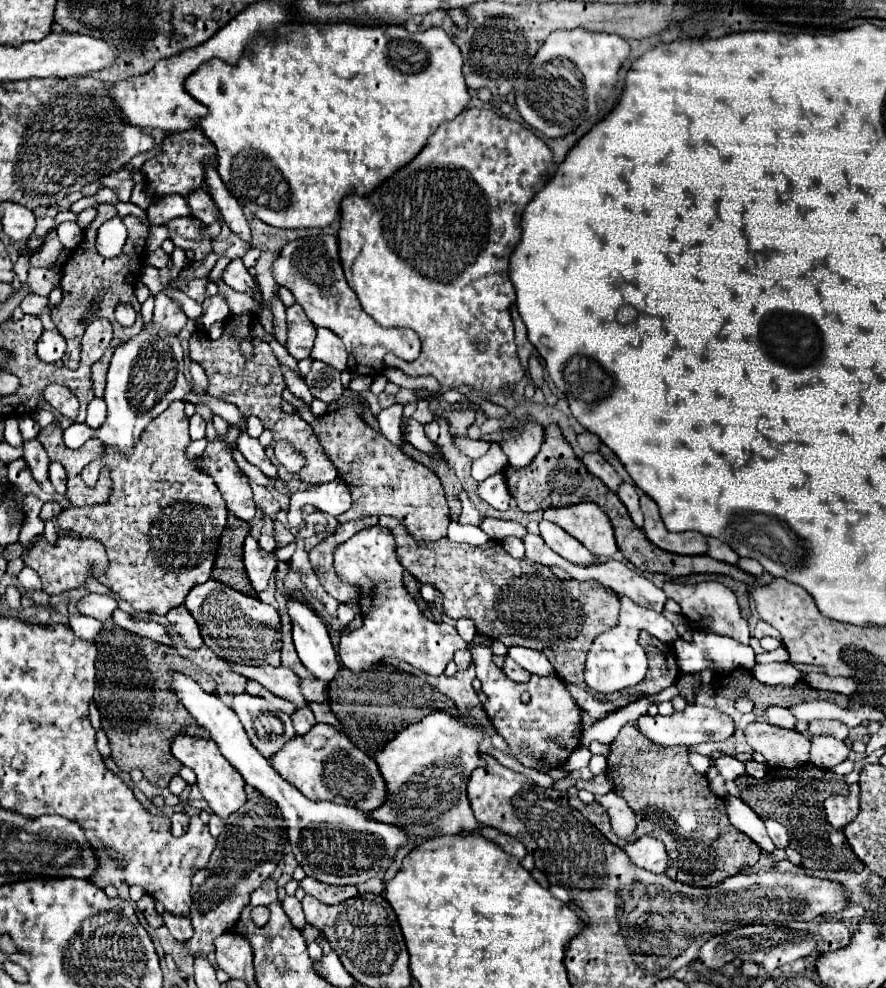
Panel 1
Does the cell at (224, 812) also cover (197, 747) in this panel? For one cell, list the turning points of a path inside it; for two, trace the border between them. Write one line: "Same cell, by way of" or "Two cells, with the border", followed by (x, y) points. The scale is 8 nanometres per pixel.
Same cell, by way of (207, 791)

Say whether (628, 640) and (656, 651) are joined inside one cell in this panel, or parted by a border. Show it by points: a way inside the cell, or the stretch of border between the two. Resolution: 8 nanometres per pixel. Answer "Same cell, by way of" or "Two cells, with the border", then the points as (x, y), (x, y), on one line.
Two cells, with the border (645, 677), (649, 671), (649, 663), (648, 656), (646, 656), (646, 652), (639, 641), (641, 633), (648, 631), (662, 642), (673, 643)

